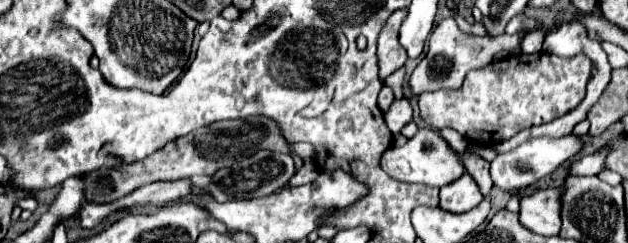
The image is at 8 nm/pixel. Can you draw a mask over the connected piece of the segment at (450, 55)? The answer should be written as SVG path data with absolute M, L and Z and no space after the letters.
M443 19L431 33L429 37L429 51L423 57L423 61L415 67L410 81L408 83L411 88L411 95L419 97L421 93L445 89L459 89L463 85L463 79L469 71L473 69L481 69L483 65L491 63L491 59L499 53L499 51L507 51L513 53L515 47L519 47L519 35L501 35L497 39L487 39L487 37L475 37L475 35L467 35L463 33L455 19Z

